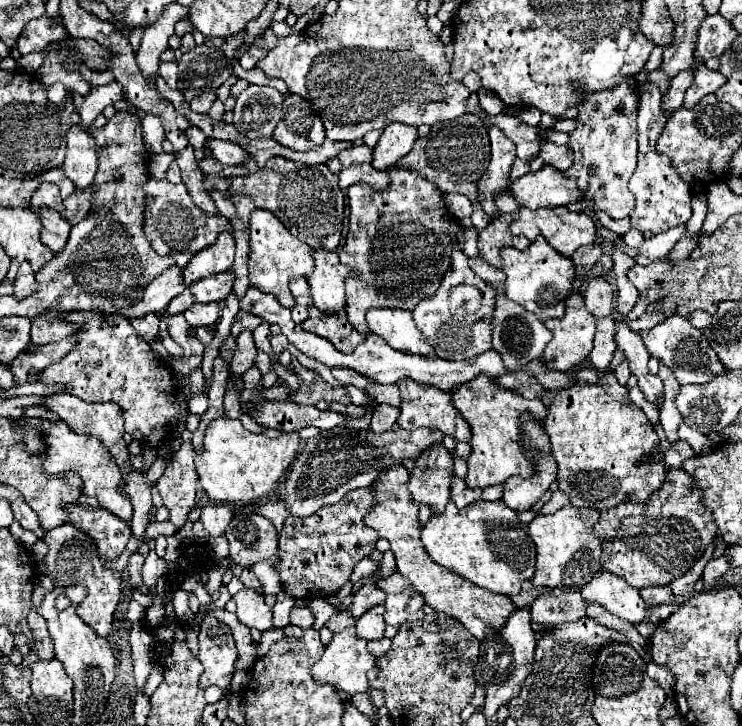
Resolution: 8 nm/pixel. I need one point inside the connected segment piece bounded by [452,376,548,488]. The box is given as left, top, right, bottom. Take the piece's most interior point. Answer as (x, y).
(492, 412)

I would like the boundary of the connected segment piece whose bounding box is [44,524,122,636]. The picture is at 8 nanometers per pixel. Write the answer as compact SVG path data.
M62 524L46 534L44 540L50 546L50 552L46 554L48 564L48 576L52 578L54 586L70 586L70 584L84 584L86 586L86 598L76 608L76 614L98 634L108 636L112 630L112 616L116 610L116 604L120 602L120 572L110 570L104 566L104 560L98 556L94 548L94 540L90 540L86 534L80 532L80 528L74 528L70 524Z

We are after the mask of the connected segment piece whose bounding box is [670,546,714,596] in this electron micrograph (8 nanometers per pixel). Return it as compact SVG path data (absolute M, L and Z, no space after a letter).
M710 546L710 548L706 550L706 556L702 556L702 560L698 560L698 564L694 564L694 568L692 568L690 572L686 572L686 576L682 576L682 578L674 580L674 584L670 584L674 596L690 596L690 594L694 592L694 584L696 584L696 580L702 576L704 566L706 566L708 560L712 558L712 552L714 552L714 546Z

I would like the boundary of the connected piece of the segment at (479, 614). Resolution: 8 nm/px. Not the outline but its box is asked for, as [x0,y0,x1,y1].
[364,464,516,640]

